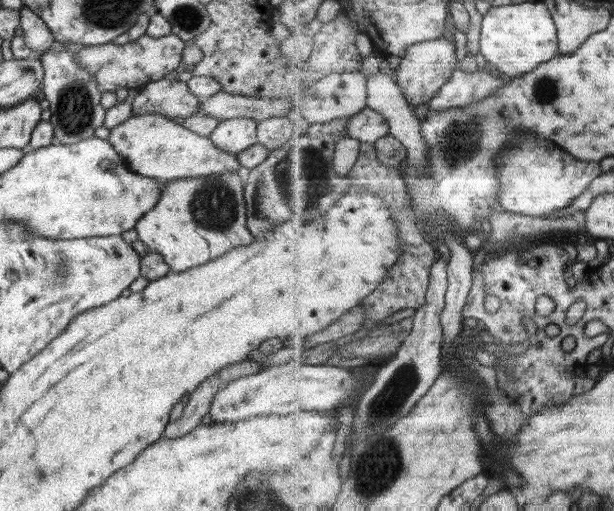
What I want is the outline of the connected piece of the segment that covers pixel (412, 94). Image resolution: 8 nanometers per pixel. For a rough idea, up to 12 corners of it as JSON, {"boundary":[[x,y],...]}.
{"boundary":[[456,44],[413,45],[396,71],[415,107],[431,104],[460,68]]}

